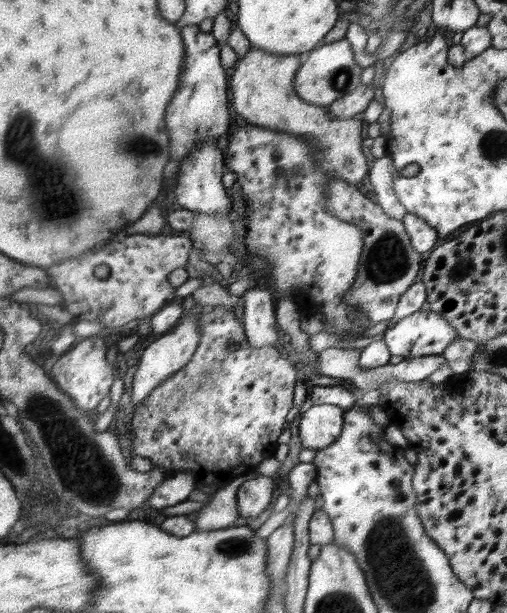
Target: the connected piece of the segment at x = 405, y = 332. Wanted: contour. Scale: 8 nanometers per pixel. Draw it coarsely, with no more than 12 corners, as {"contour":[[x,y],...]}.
{"contour":[[416,311],[382,328],[392,356],[441,355],[456,331],[440,314]]}

